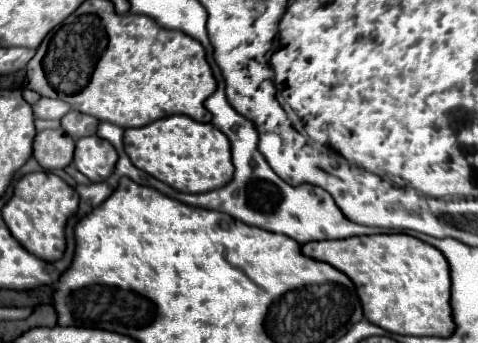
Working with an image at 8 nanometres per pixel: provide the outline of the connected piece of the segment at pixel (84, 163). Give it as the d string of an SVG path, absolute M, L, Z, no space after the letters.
M93 135L93 137L83 137L75 143L73 165L93 183L109 179L115 163L117 163L117 151L105 139Z

